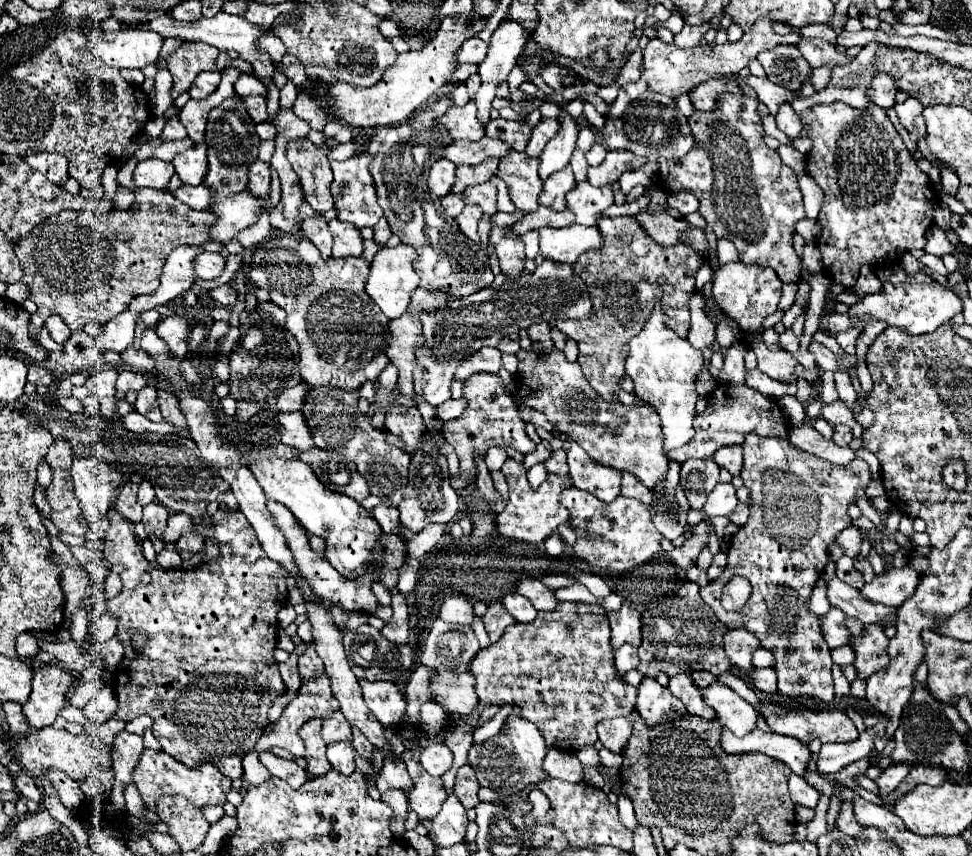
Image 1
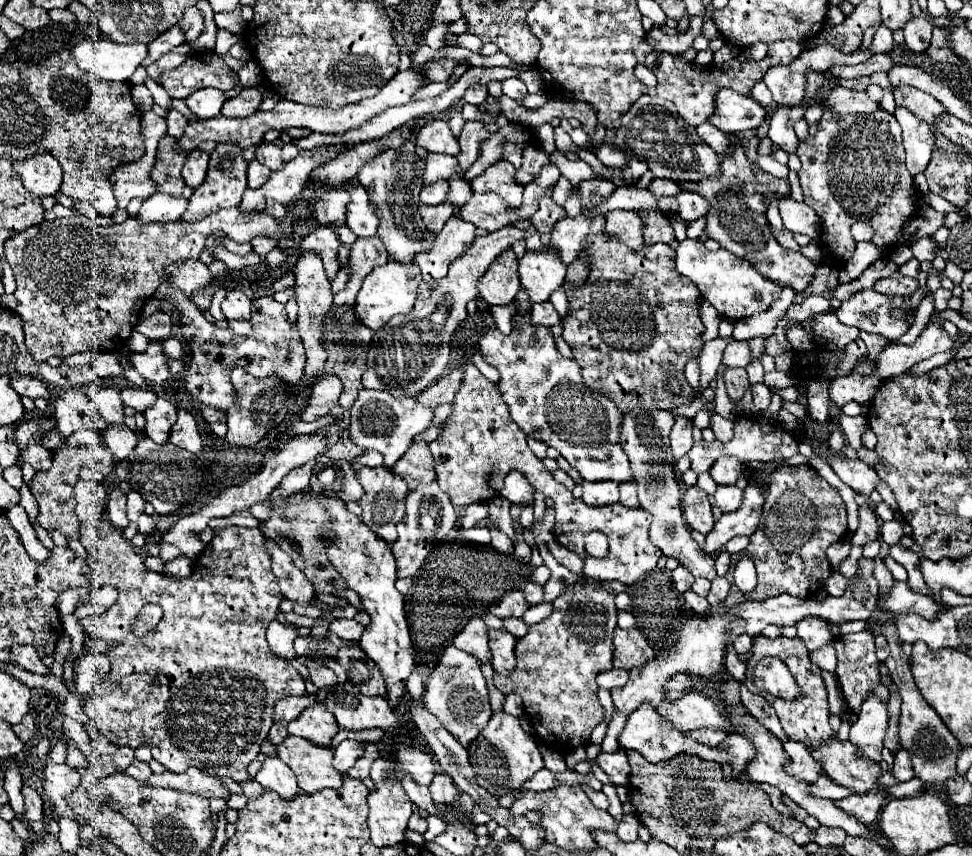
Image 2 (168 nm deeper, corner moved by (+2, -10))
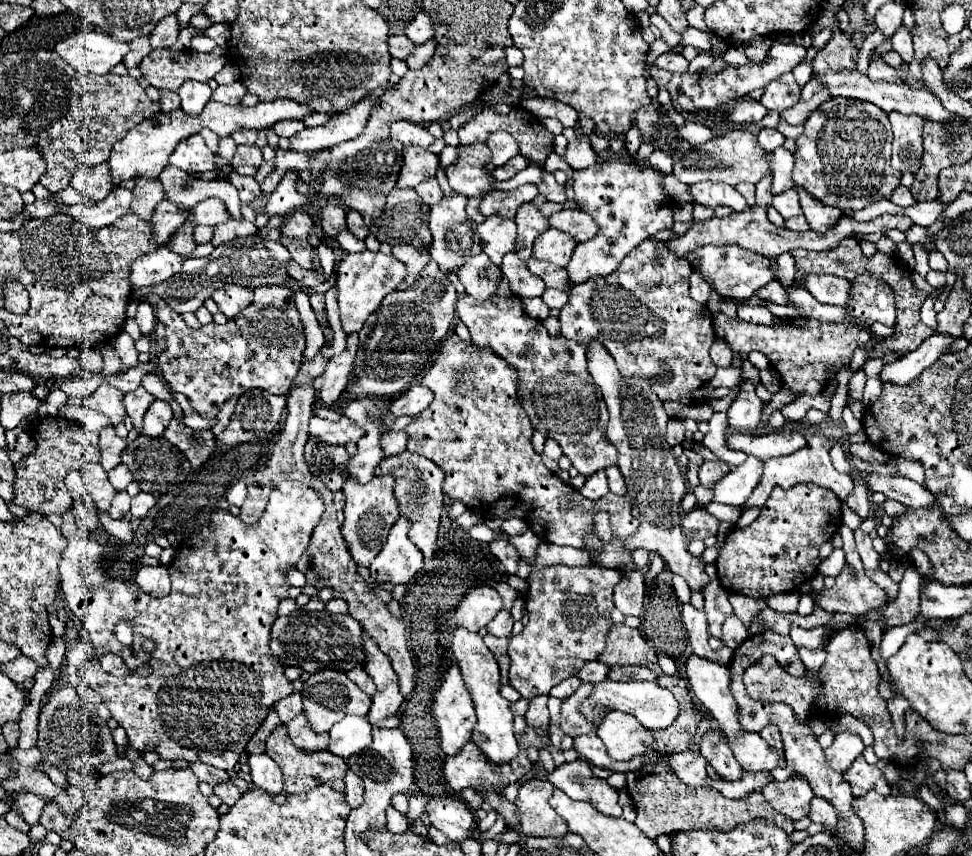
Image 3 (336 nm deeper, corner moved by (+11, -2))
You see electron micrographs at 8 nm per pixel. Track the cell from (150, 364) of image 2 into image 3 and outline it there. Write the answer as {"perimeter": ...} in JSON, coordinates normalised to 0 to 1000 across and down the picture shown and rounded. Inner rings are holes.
{"perimeter":[[[122,388],[122,390],[116,395],[116,409],[118,409],[118,414],[124,418],[124,428],[137,430],[137,428],[143,425],[143,421],[141,421],[143,411],[139,409],[137,395],[135,395],[131,388]]]}

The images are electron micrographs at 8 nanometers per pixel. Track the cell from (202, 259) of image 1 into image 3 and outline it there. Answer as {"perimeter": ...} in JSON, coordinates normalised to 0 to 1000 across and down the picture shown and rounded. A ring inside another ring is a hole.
{"perimeter":[[[162,290],[159,294],[153,294],[145,301],[139,304],[135,311],[133,327],[139,336],[143,334],[155,334],[155,332],[166,332],[174,327],[178,320],[186,315],[188,301],[174,290]]]}

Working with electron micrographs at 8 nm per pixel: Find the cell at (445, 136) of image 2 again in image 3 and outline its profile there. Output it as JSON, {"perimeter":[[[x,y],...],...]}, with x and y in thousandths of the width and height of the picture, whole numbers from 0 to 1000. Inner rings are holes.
{"perimeter":[[[410,140],[410,143],[402,145],[402,161],[410,164],[417,173],[419,171],[439,173],[441,168],[445,168],[445,159],[439,154],[437,147],[425,145],[425,143],[419,143],[419,140]]]}

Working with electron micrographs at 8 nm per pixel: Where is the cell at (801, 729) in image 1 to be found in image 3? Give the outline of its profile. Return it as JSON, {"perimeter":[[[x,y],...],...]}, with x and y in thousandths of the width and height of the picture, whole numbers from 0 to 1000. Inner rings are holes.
{"perimeter":[[[884,883],[867,907],[869,911],[873,911],[878,930],[890,930],[894,923],[900,923],[904,928],[917,928],[917,921],[906,900],[902,895],[892,893],[888,883]]]}

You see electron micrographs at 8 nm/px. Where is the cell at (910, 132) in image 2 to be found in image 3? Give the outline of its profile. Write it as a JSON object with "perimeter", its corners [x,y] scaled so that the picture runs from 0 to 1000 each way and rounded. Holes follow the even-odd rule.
{"perimeter":[[[915,131],[915,140],[919,147],[917,194],[927,203],[941,203],[948,196],[950,182],[950,140],[948,136],[927,131]]]}

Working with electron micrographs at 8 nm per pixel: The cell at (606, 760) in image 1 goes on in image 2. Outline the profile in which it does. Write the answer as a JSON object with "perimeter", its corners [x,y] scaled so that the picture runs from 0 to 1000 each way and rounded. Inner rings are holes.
{"perimeter":[[[634,876],[634,879],[630,879],[630,881],[617,879],[617,881],[615,881],[615,893],[617,893],[617,897],[632,911],[634,918],[646,916],[648,895],[646,895],[646,888],[644,888],[644,879],[642,879],[642,876]]]}

